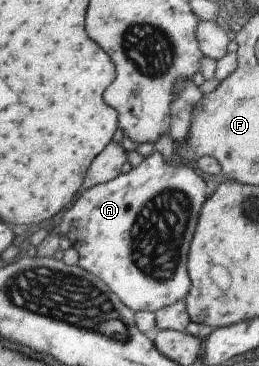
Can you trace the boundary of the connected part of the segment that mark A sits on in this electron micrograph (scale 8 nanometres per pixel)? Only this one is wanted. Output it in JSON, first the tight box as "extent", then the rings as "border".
{"extent":[60,151,207,312],"border":[[[154,151],[138,166],[134,166],[128,173],[120,174],[110,181],[103,184],[95,185],[88,188],[75,202],[74,207],[65,213],[64,221],[60,225],[61,235],[70,238],[70,243],[78,251],[80,255],[78,265],[86,268],[88,273],[94,277],[100,278],[107,286],[109,286],[115,294],[135,312],[155,312],[160,308],[172,305],[177,301],[184,299],[191,288],[189,273],[186,271],[186,255],[188,255],[188,247],[194,235],[194,227],[197,224],[197,217],[200,208],[207,200],[206,183],[204,179],[196,173],[194,167],[190,165],[174,165],[167,163],[160,152]]]}

